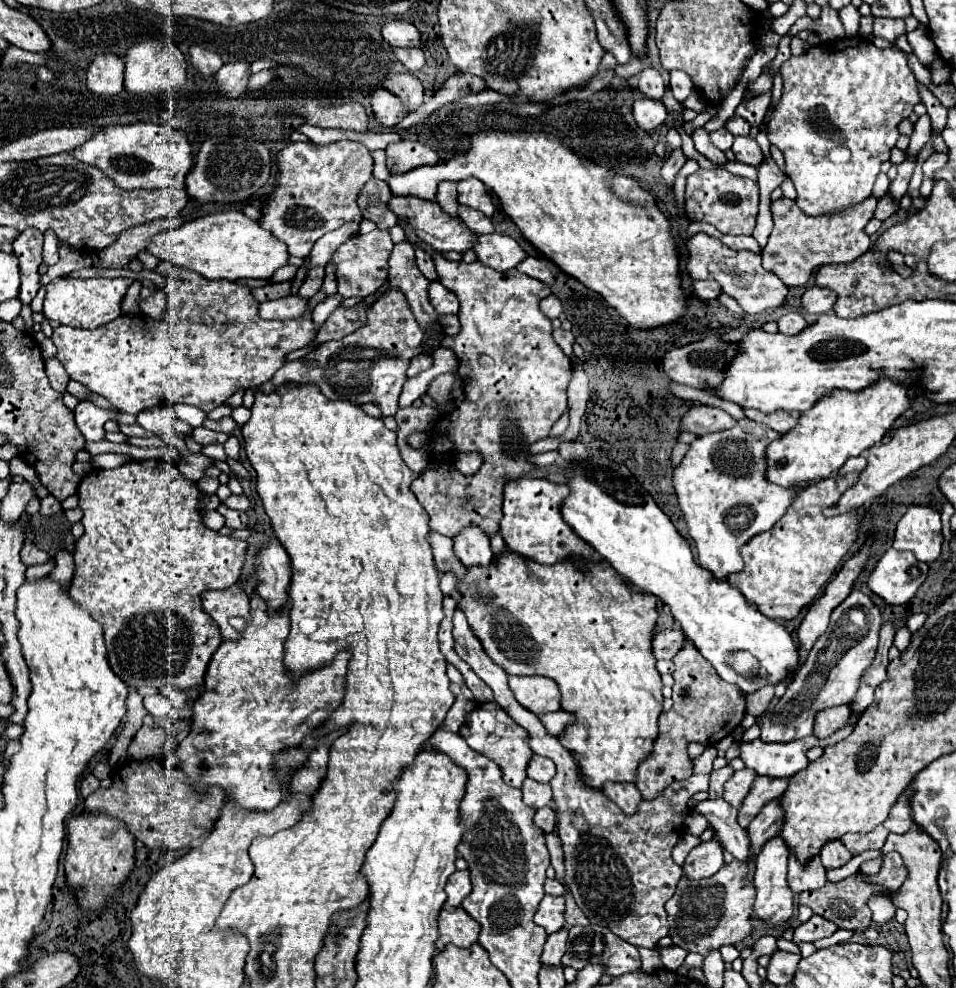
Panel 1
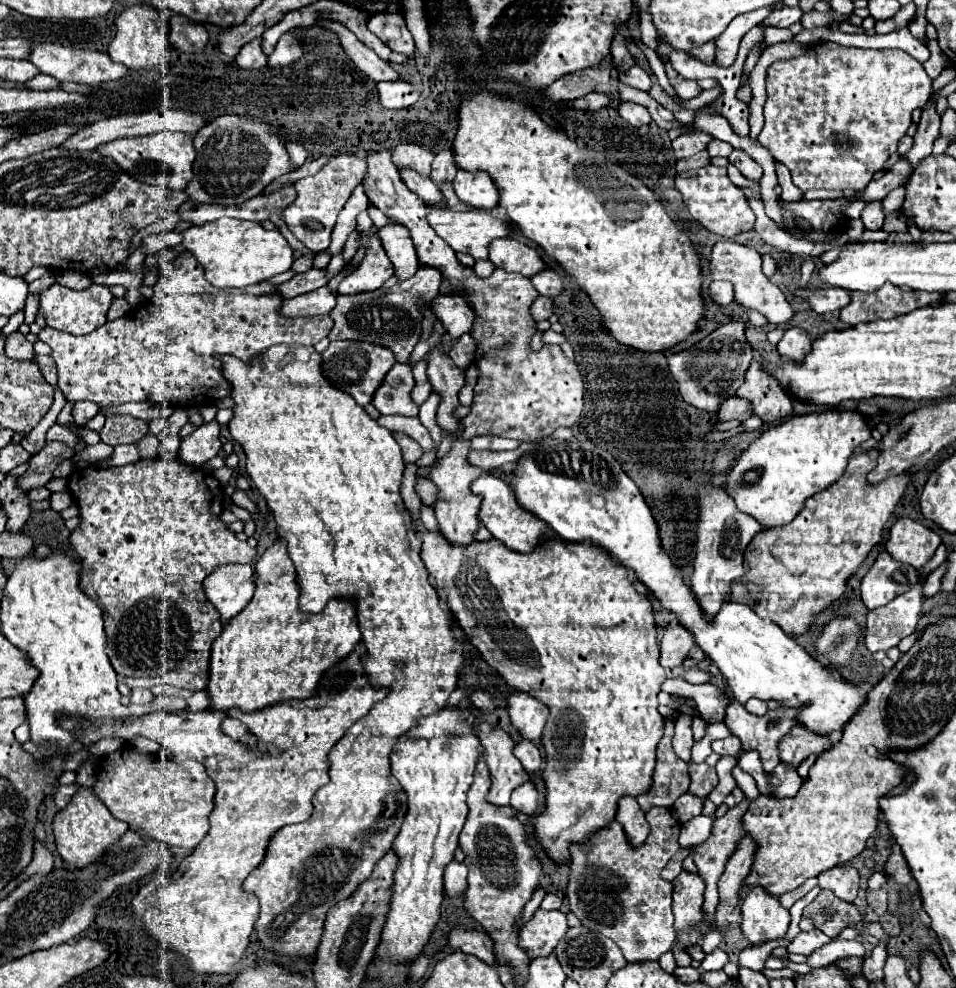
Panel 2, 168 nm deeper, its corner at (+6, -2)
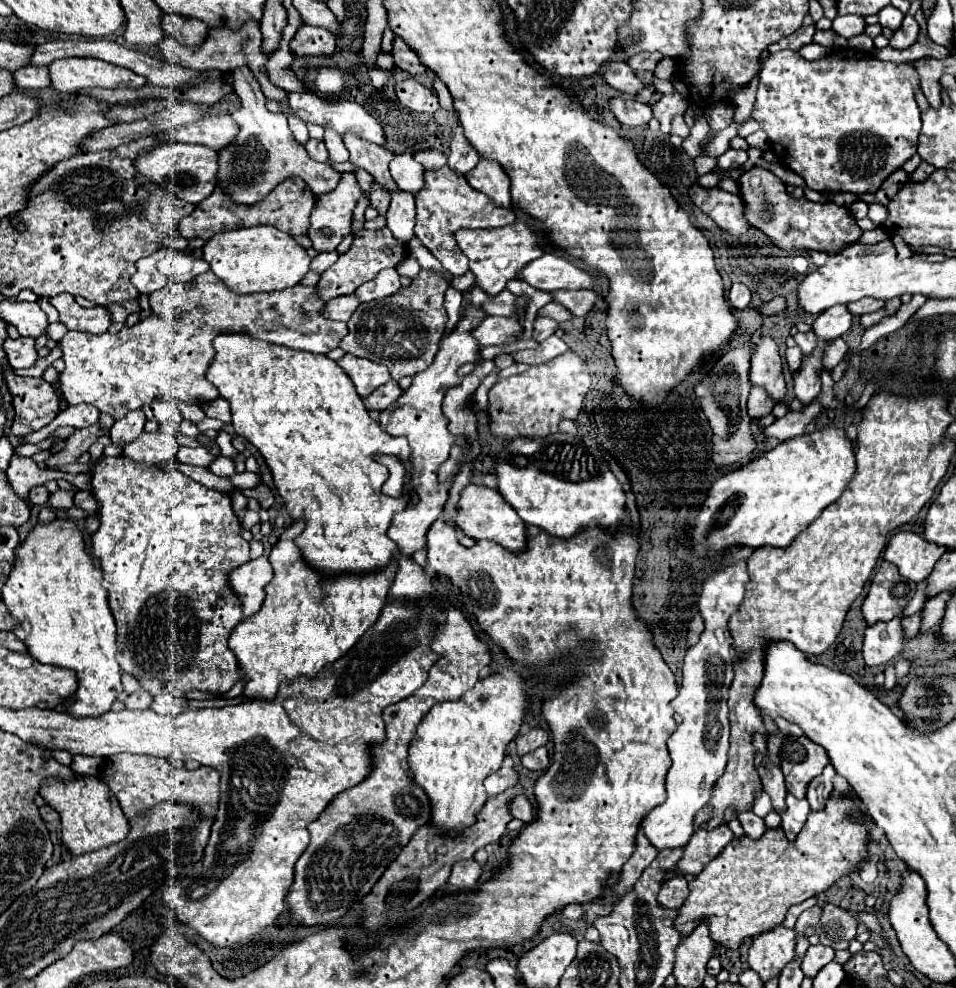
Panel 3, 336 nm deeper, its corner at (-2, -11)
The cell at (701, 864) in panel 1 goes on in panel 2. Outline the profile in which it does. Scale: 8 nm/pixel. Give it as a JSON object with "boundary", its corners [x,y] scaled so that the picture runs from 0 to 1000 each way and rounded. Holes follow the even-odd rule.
{"boundary":[[[713,882],[705,892],[705,940],[707,940],[707,956],[703,961],[705,969],[707,969],[707,977],[711,979],[720,979],[724,975],[724,971],[715,965],[715,959],[720,959],[722,954],[730,954],[732,952],[732,944],[730,944],[730,934],[734,930],[732,926],[732,916],[736,912],[734,904],[736,904],[736,890],[732,888],[732,884],[722,884],[722,882]]]}

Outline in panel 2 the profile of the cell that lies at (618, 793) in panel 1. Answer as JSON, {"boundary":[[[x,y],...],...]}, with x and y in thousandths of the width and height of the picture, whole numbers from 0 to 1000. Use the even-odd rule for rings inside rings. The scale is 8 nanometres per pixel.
{"boundary":[[[651,807],[646,811],[646,821],[644,821],[644,831],[651,833],[657,851],[661,851],[661,855],[672,855],[674,849],[678,847],[680,835],[674,829],[674,821],[669,819],[669,815],[665,813],[663,807]]]}

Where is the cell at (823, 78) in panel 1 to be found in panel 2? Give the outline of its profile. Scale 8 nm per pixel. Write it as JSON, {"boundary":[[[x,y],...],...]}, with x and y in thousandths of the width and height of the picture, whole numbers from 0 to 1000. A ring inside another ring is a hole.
{"boundary":[[[854,44],[849,46],[841,56],[833,58],[833,60],[822,60],[822,62],[812,62],[803,68],[801,72],[801,92],[803,92],[803,100],[799,106],[799,131],[793,137],[793,145],[797,149],[801,149],[808,159],[814,165],[820,165],[826,175],[828,175],[828,183],[837,193],[845,193],[845,191],[870,191],[870,193],[902,193],[910,183],[912,177],[916,173],[921,173],[925,169],[925,165],[929,163],[929,159],[939,151],[939,143],[941,139],[948,137],[948,131],[952,127],[952,116],[956,110],[967,108],[975,96],[975,80],[969,76],[967,68],[962,62],[958,62],[956,58],[952,58],[950,54],[941,52],[941,50],[897,50],[897,48],[881,48],[877,44]]]}

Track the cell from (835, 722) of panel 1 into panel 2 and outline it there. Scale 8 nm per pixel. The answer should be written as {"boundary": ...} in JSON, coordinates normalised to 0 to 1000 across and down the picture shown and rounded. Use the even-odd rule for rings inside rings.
{"boundary":[[[833,734],[816,752],[816,768],[835,776],[839,768],[843,768],[849,762],[860,762],[866,756],[866,744],[849,742],[847,738],[841,738],[841,734]]]}

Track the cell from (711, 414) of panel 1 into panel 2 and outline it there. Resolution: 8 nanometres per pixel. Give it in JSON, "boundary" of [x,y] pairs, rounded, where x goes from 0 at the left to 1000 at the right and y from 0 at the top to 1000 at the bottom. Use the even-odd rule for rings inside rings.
{"boundary":[[[764,402],[753,410],[749,418],[749,426],[780,426],[787,420],[787,414],[782,412],[782,406],[776,406],[772,402]]]}

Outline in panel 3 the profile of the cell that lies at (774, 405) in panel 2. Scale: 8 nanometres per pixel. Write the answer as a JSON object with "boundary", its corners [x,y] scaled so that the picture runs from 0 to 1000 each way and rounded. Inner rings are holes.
{"boundary":[[[797,340],[791,346],[789,358],[785,362],[785,387],[801,393],[812,407],[820,405],[822,401],[818,362],[814,358],[814,348],[808,344],[808,340]]]}

